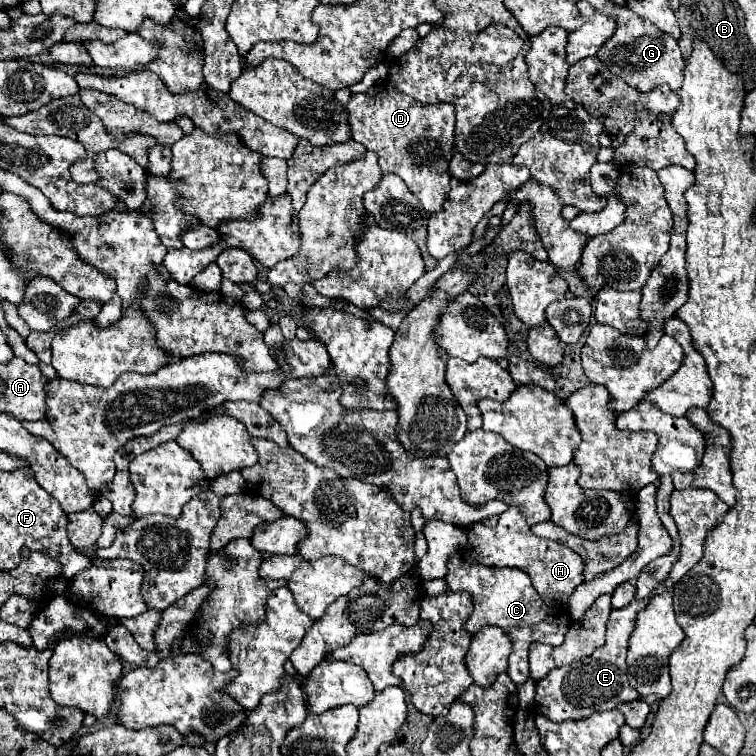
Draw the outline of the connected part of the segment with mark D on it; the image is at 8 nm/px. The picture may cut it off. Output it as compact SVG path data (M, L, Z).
M388 81L370 91L352 95L348 107L352 139L378 155L382 173L396 173L418 197L428 213L440 211L448 191L448 163L454 155L454 107L452 103L424 105L408 95L400 95Z

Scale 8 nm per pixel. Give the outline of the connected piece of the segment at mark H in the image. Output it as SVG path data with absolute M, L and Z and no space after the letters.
M508 507L498 521L498 527L490 529L480 523L472 525L468 529L468 543L466 543L466 553L476 559L482 565L488 567L518 567L524 573L530 575L534 589L542 597L544 603L550 603L550 607L564 611L568 597L572 591L584 581L582 579L582 559L568 549L566 545L558 541L548 541L540 539L530 531L530 525L526 519L516 511L516 507Z

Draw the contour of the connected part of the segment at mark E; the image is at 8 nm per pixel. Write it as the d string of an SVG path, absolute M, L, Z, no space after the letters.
M632 601L628 607L620 609L620 611L612 611L610 619L606 623L606 643L594 651L594 655L574 663L574 665L564 665L558 669L552 669L542 681L536 683L536 703L534 707L538 709L538 713L534 715L544 715L554 723L562 723L568 719L586 719L596 711L612 711L616 709L616 705L626 703L626 701L634 701L638 699L638 693L628 685L628 677L626 677L626 647L628 647L628 637L634 631L634 621L636 621L636 613L642 611L648 605L646 601Z

